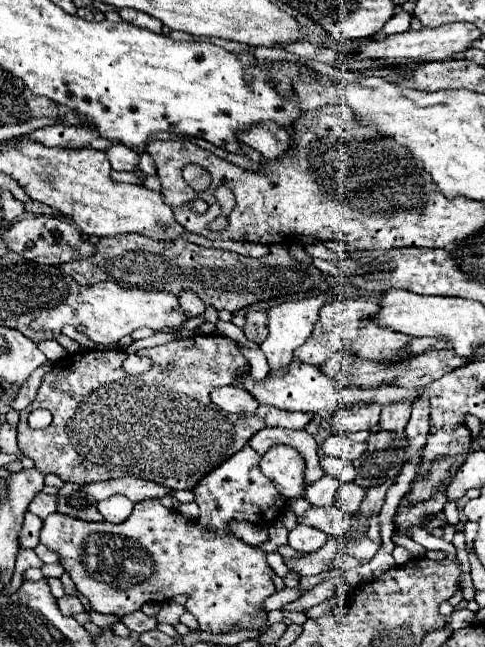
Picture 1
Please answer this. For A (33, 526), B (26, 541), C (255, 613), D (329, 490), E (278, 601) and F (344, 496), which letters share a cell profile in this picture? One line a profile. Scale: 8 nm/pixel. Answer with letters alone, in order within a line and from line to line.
A B
C
D
E
F

